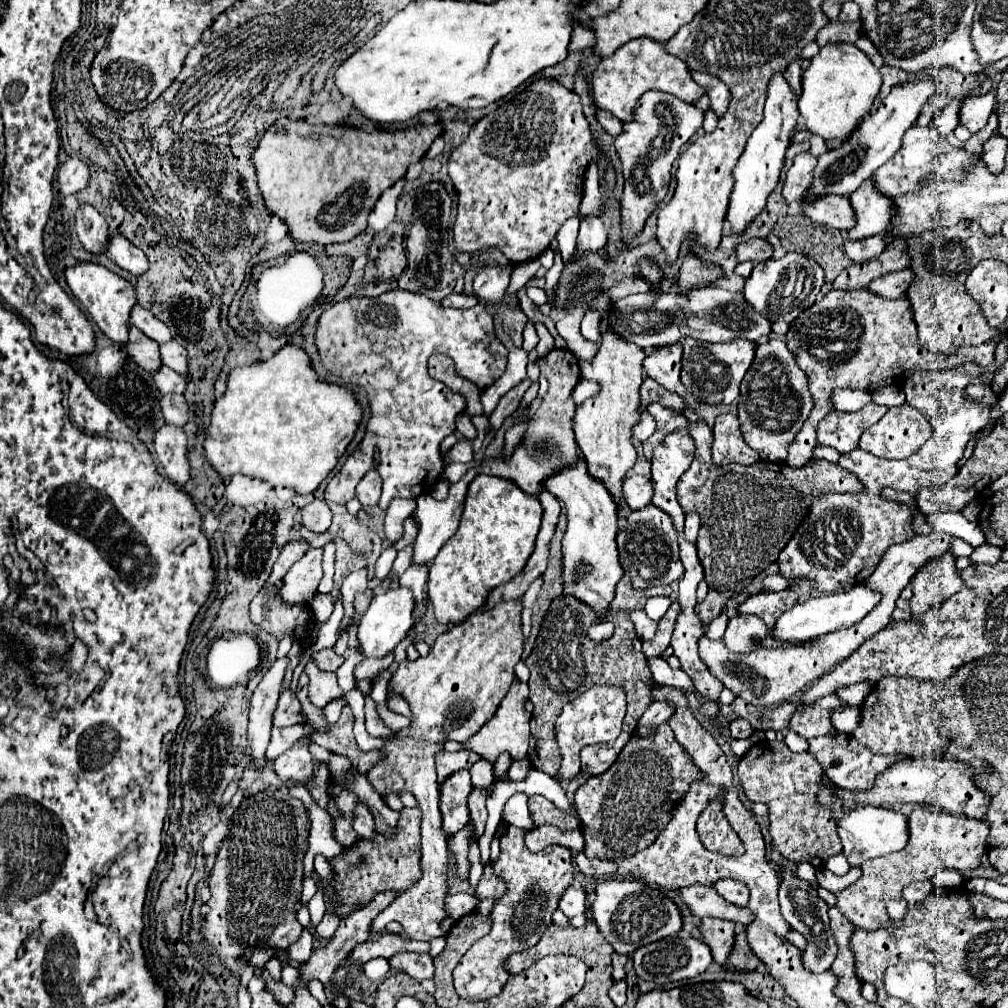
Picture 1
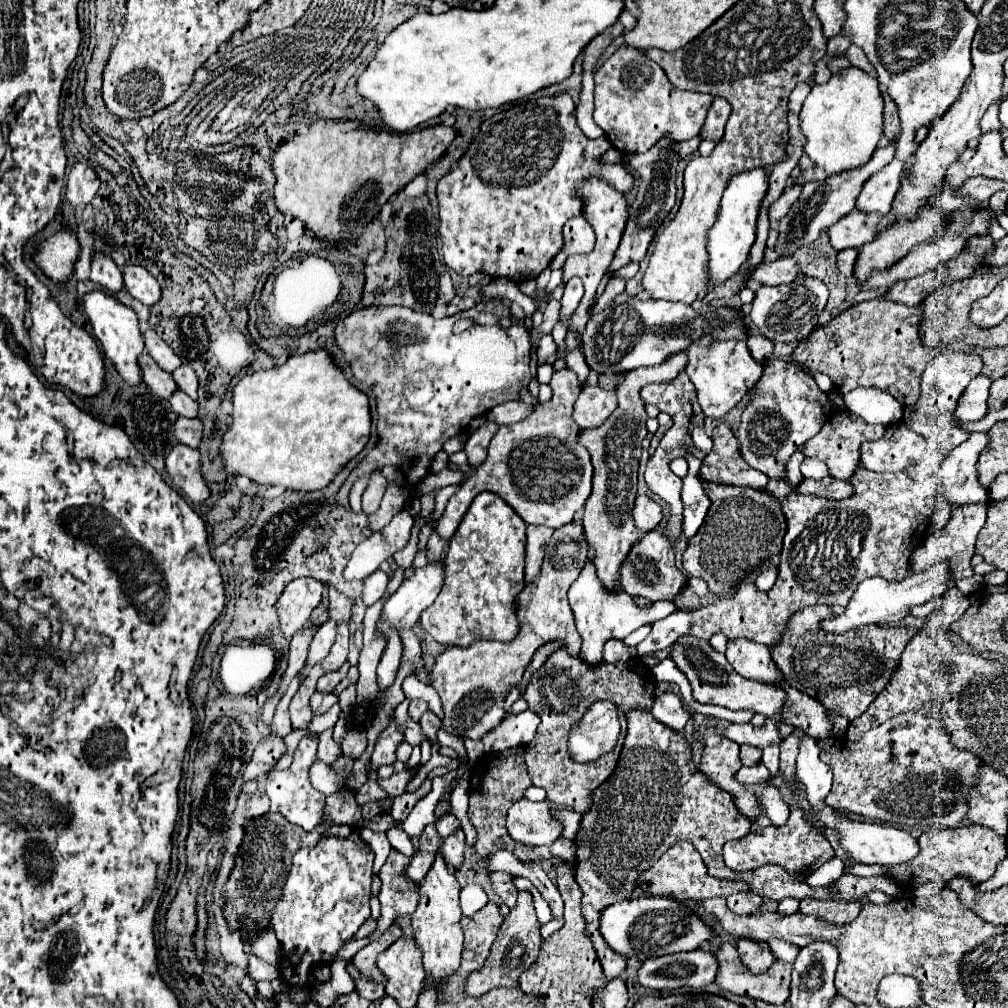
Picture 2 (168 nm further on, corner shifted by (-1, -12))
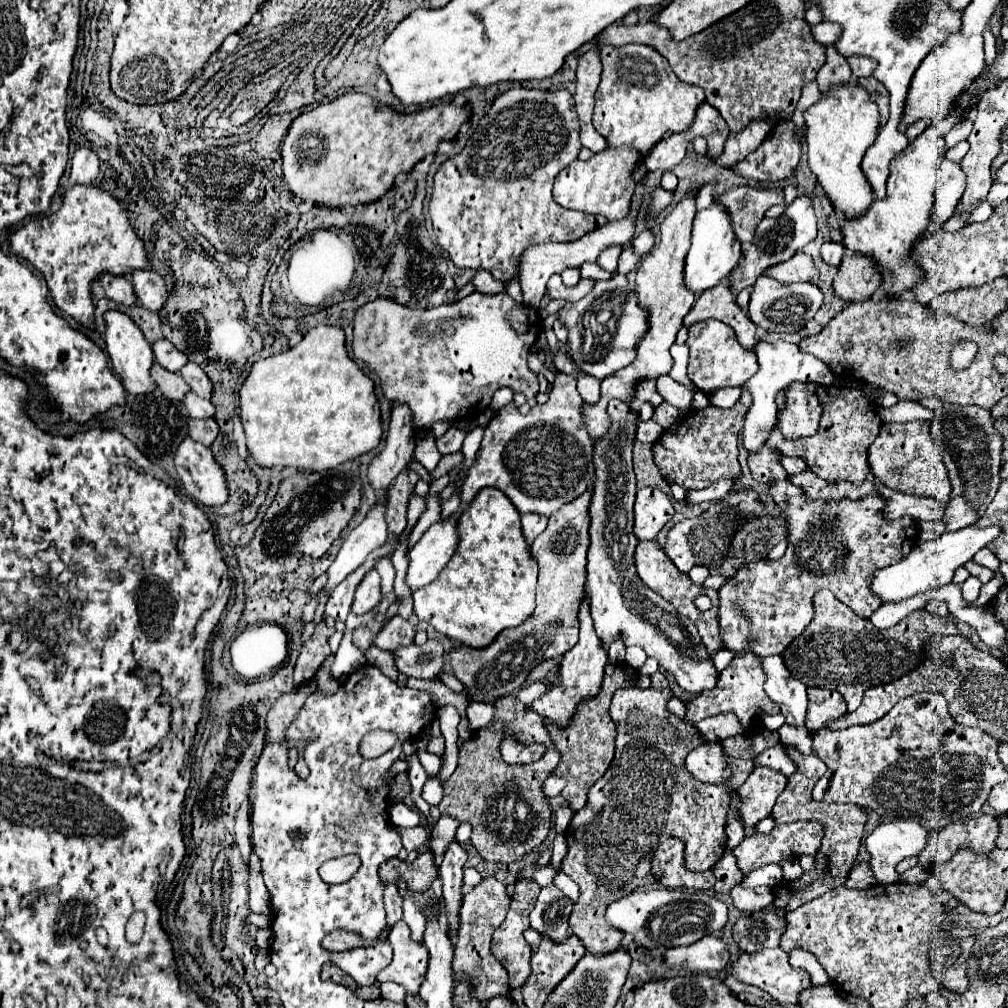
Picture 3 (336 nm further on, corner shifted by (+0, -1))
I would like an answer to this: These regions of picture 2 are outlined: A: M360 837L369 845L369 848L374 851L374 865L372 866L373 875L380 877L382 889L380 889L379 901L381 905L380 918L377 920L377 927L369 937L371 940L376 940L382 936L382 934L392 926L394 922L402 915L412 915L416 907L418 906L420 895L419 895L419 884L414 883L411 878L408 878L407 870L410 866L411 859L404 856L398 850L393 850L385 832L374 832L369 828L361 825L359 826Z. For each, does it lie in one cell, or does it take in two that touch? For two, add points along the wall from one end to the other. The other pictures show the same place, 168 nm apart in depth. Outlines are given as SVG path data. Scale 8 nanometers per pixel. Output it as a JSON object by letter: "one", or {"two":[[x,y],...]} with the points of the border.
{"A":{"two":[[392,849],[384,862],[377,874]]}}

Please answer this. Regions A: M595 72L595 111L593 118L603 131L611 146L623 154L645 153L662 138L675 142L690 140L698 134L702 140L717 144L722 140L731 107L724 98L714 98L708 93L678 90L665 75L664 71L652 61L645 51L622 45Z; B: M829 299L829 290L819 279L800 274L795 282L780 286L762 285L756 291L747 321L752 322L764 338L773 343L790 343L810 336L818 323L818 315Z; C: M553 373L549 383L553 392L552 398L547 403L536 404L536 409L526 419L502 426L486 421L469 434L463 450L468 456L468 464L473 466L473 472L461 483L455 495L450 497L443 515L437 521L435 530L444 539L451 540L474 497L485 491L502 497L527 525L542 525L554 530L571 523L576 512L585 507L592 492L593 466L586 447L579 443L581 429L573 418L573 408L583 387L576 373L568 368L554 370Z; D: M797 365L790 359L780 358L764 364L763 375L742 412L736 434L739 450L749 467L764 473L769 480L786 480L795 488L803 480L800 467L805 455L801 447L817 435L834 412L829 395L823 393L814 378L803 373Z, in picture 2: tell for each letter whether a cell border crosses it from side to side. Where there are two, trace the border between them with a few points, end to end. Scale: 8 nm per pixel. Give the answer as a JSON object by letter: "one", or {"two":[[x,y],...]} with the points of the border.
{"A":{"two":[[715,98],[704,115],[703,123],[698,129],[699,133]]},"B":"one","C":{"two":[[499,426],[487,445],[485,458],[473,469]]},"D":{"two":[[800,450],[796,451],[787,461],[785,466],[786,479]]}}

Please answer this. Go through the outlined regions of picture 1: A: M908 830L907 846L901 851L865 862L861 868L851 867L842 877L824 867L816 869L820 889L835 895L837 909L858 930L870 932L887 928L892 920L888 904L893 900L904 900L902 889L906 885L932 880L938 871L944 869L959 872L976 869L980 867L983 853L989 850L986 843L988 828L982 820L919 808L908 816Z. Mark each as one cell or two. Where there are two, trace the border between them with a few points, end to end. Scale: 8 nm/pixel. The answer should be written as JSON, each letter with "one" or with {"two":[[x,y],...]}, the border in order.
{"A":{"two":[[861,868],[861,875],[855,881],[834,894]]}}

